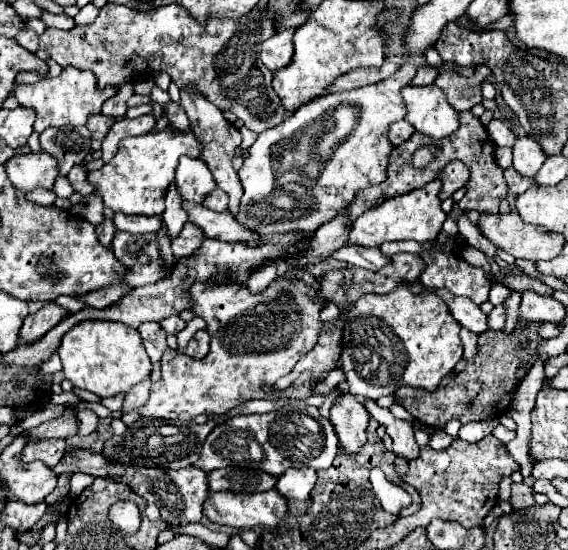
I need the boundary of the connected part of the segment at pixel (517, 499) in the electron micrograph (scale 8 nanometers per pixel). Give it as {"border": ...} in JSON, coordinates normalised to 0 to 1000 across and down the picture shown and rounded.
{"border":[[[901,880],[901,898],[898,898],[898,916],[905,927],[912,924],[930,924],[940,916],[937,891],[926,880]]]}

